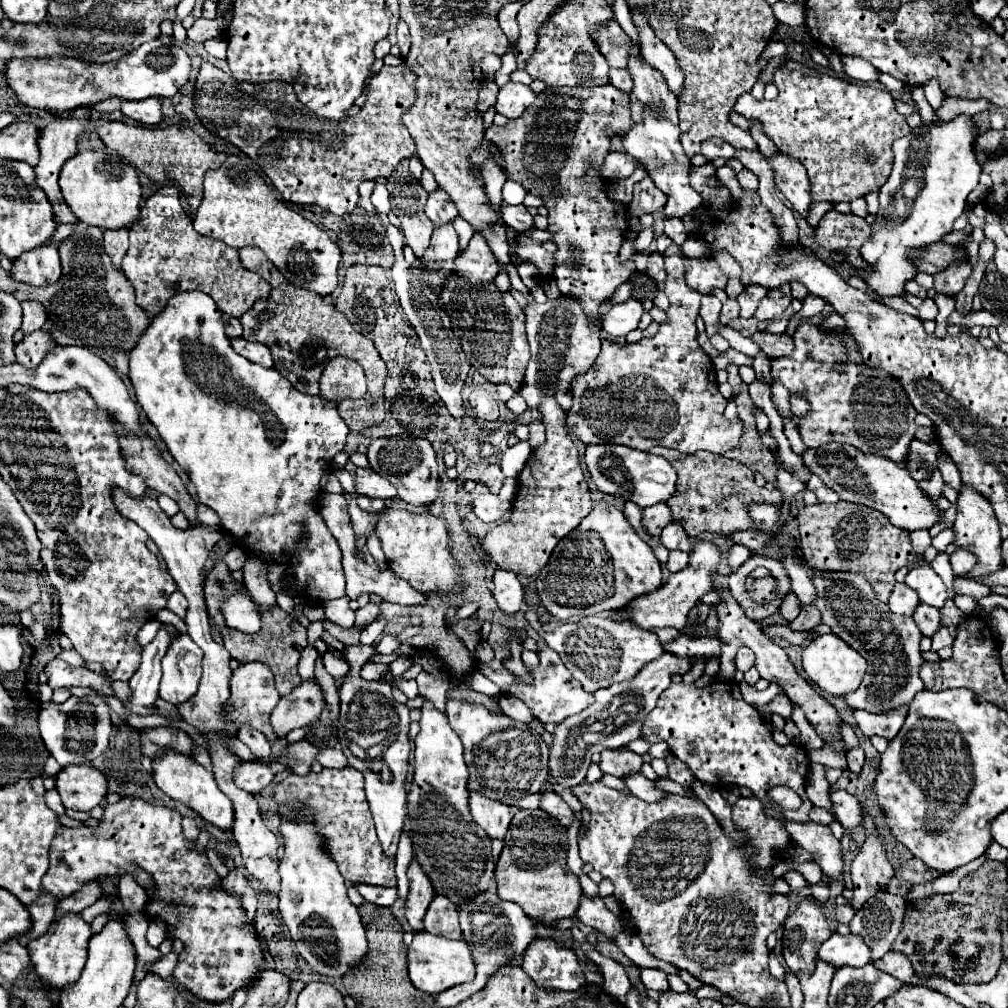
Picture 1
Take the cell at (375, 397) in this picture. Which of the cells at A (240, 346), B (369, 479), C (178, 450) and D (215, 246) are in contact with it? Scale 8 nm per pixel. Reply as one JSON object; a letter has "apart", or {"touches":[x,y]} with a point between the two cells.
{"A":{"touches":[261,344]},"B":"apart","C":{"touches":[291,382]},"D":{"touches":[261,278]}}

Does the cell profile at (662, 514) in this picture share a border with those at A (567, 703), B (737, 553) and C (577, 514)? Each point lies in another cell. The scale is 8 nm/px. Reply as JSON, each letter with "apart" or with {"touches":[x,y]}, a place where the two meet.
{"A":"apart","B":"apart","C":"apart"}

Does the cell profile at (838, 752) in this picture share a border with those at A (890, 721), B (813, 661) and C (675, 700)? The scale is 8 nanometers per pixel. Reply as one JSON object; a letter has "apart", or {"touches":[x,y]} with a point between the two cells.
{"A":"apart","B":"apart","C":{"touches":[808,756]}}

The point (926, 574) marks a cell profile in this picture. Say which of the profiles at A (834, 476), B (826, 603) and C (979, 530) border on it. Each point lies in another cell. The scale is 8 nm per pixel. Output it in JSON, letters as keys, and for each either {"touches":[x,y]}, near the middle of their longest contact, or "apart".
{"A":"apart","B":"apart","C":"apart"}

